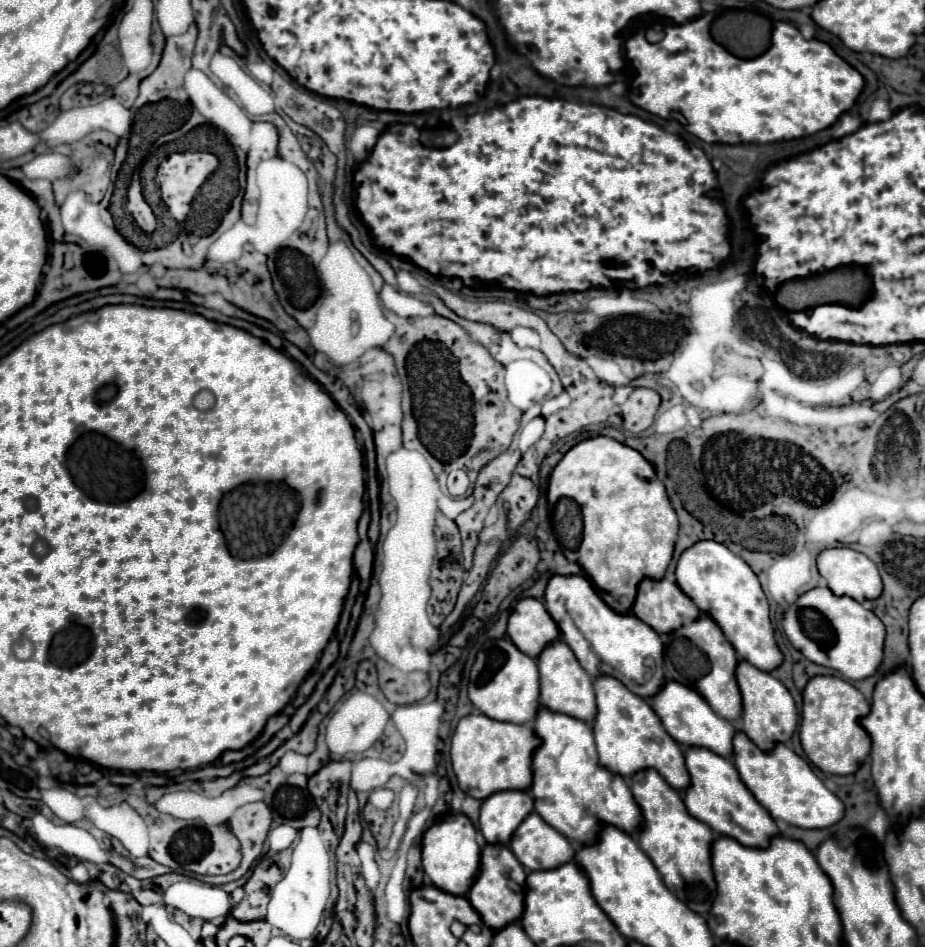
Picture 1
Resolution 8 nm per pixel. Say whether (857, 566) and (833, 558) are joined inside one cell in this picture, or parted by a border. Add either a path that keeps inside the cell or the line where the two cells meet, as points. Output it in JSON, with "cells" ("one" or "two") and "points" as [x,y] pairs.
{"cells":"one","points":[[845,565]]}

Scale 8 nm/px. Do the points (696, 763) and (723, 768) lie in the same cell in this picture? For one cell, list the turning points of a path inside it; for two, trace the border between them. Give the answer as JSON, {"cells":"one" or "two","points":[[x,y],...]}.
{"cells":"one","points":[[712,765]]}

